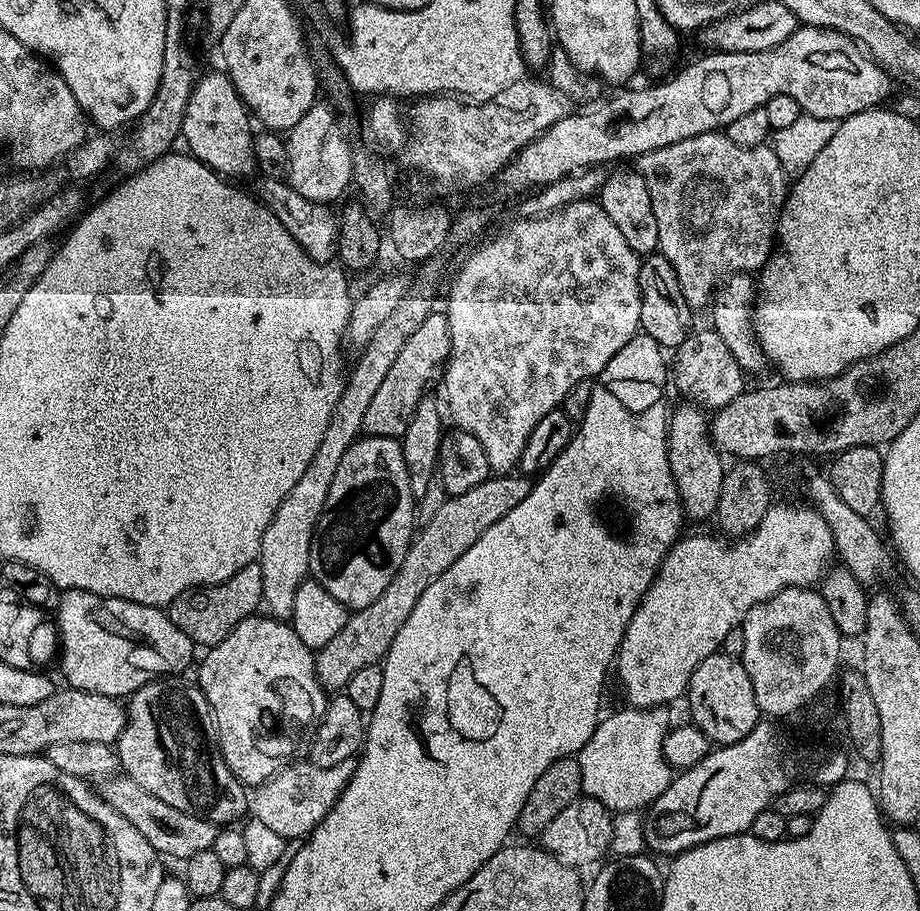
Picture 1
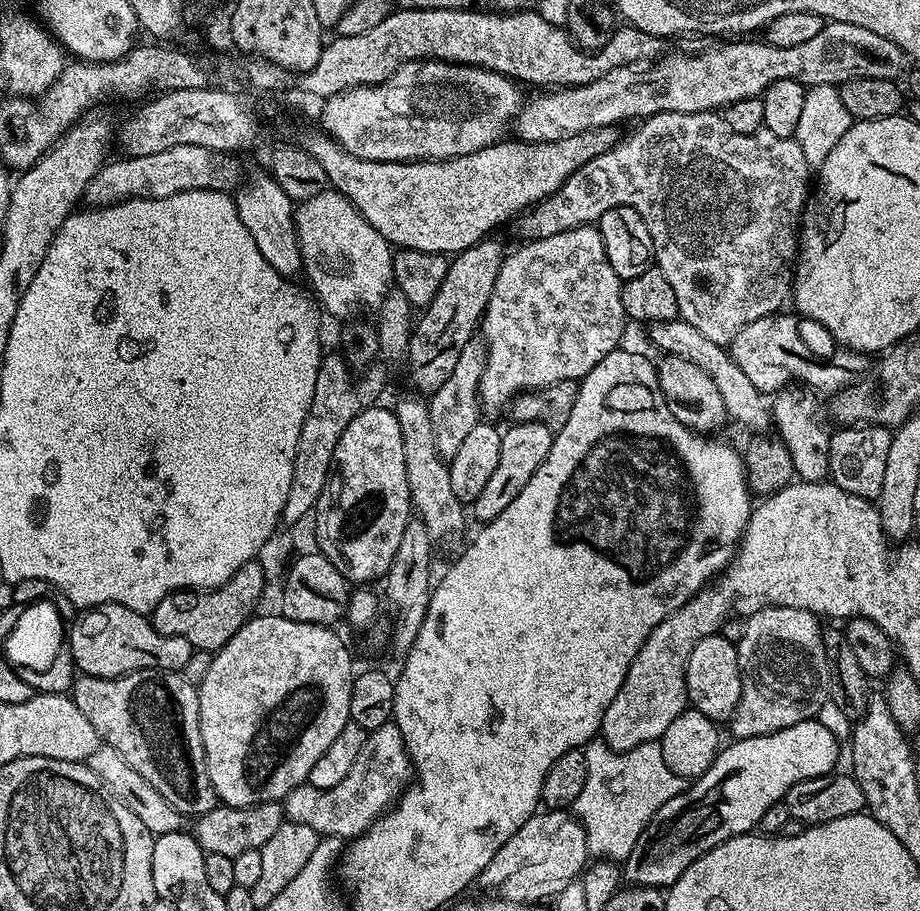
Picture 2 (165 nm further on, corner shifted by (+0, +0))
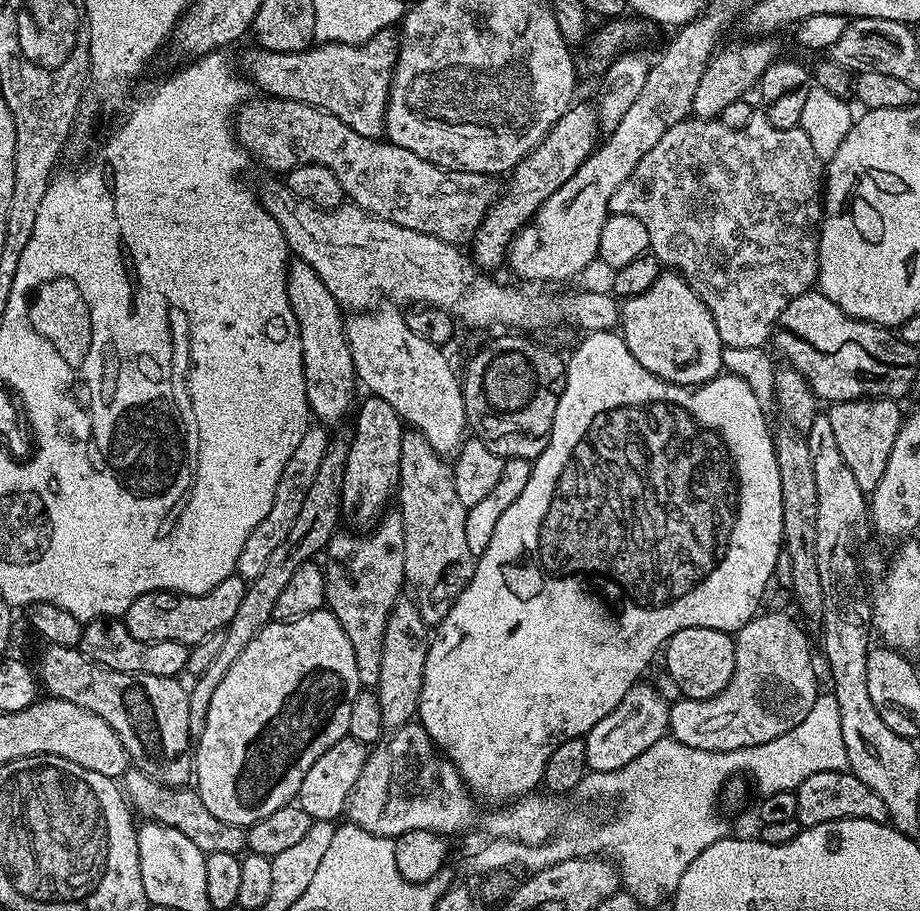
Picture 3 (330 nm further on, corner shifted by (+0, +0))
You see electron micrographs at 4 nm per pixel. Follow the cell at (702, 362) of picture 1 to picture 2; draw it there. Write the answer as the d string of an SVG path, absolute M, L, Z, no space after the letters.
M773 313L755 319L744 326L728 345L732 357L756 390L770 396L788 383L801 382L813 391L835 394L868 370L870 360L865 353L842 348L830 358L814 354L798 330L799 319L793 313L786 313Z

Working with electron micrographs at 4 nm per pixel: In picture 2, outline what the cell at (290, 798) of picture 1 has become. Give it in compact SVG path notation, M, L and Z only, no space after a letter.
M389 722L368 733L362 751L358 758L354 758L354 766L350 766L350 774L346 774L338 786L316 788L307 782L298 785L282 801L284 815L289 821L310 826L321 837L338 836L341 841L348 842L362 835L379 816L384 815L399 800L409 783L408 751L398 726Z

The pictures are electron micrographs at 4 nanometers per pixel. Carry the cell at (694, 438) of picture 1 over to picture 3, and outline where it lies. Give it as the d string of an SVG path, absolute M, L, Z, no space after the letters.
M661 271L650 290L627 297L620 304L618 332L630 354L634 354L646 370L671 384L695 388L721 375L724 368L722 352L725 347L718 334L718 326L714 326L710 310L706 310L678 272Z

